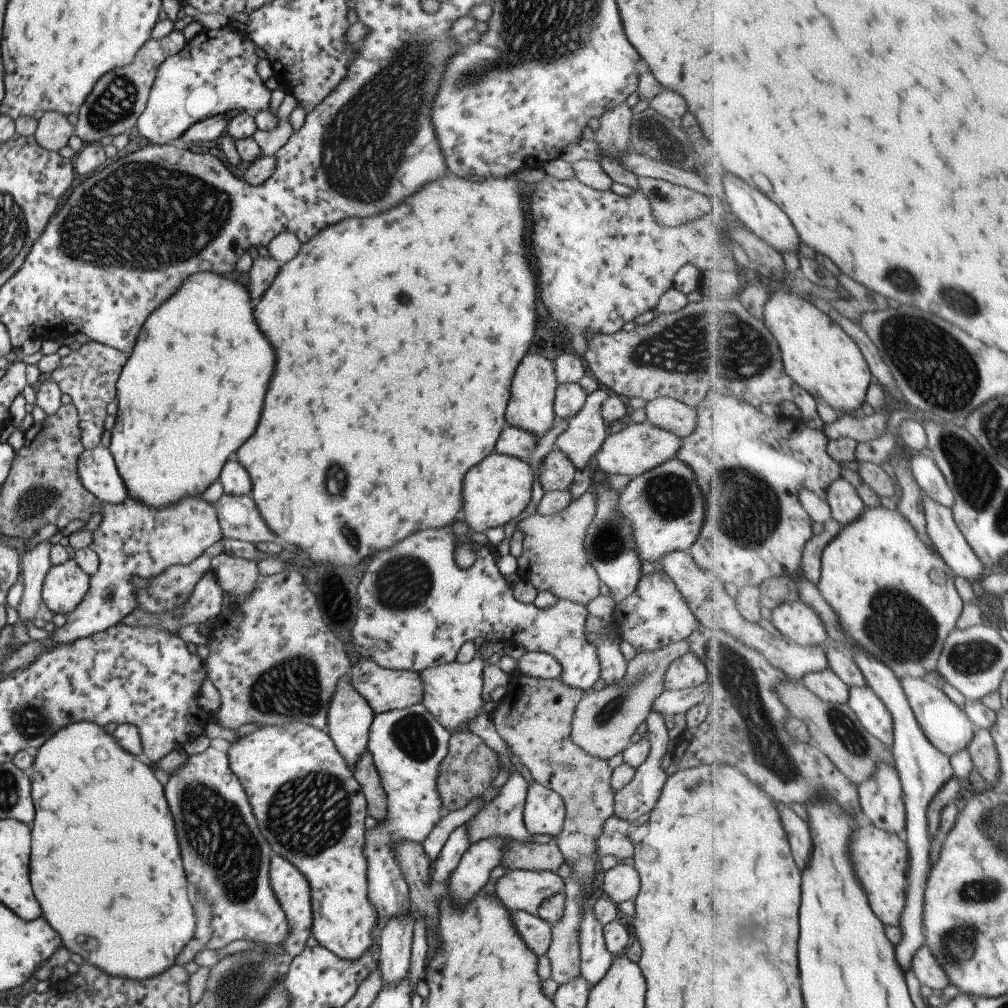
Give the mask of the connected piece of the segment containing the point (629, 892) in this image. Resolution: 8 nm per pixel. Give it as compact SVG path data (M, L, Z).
M627 864L614 865L603 872L598 891L616 905L623 900L633 900L639 890L639 876L635 868Z

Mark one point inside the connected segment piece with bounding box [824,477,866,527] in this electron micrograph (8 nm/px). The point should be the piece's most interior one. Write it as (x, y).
(846, 506)

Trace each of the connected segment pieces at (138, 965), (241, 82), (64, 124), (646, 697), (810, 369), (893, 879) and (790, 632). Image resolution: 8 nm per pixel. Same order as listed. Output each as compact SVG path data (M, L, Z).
M73 722L63 728L59 728L53 736L39 748L33 756L30 771L27 774L30 782L31 800L35 810L33 822L29 826L31 830L31 846L29 853L29 882L33 896L41 908L41 917L53 928L53 932L61 938L61 944L70 953L79 954L87 965L97 966L101 972L109 976L119 976L119 978L129 978L129 980L143 980L143 978L153 978L165 972L169 966L175 962L175 956L191 940L194 934L194 912L191 904L185 900L185 874L181 868L181 858L179 858L179 846L175 838L175 828L173 828L173 818L169 814L169 808L165 804L163 786L153 775L149 765L141 763L136 755L125 752L119 742L108 734L103 726L97 726L93 722Z
M226 26L199 31L191 40L185 41L181 52L168 56L159 64L145 108L135 122L137 132L151 144L165 144L179 138L191 124L218 114L225 114L231 110L245 110L257 114L262 110L268 110L270 91L257 75L257 60L255 45L246 35L227 30Z
M43 112L37 120L34 139L45 150L55 151L63 148L74 134L74 128L69 124L67 117L59 112Z
M686 639L655 650L640 652L626 662L621 682L604 686L601 690L589 690L574 708L570 724L570 738L583 752L609 760L623 752L635 732L635 728L647 718L653 699L664 689L663 674L669 663L689 652Z
M775 292L764 310L765 324L779 343L787 374L819 402L832 407L844 420L849 414L861 414L874 376L860 344L842 325L833 321L832 316L801 297L790 292Z
M875 825L861 827L857 830L857 836L853 836L853 864L857 868L857 876L869 892L869 900L872 903L873 910L877 913L886 926L901 926L901 916L905 914L907 908L907 876L909 876L909 848L904 836L885 832Z
M805 602L780 604L771 614L771 624L787 638L801 646L820 646L829 638L824 620Z

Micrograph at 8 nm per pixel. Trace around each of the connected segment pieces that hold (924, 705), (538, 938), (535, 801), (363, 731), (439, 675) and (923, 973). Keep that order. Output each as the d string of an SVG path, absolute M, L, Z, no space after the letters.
M903 676L900 678L909 704L916 713L917 720L920 721L921 728L929 740L932 741L941 752L945 752L947 756L952 757L953 754L969 747L975 733L975 724L969 718L968 712L964 708L959 708L945 692L940 685L933 683L927 678L915 678L915 676Z
M513 911L509 914L511 924L523 944L535 954L536 957L545 954L550 943L550 925L541 920L539 916L523 911Z
M542 784L527 787L522 817L530 834L545 834L555 839L564 821L564 802L554 791Z
M347 674L341 676L337 680L335 690L331 694L331 700L329 700L329 708L327 708L326 714L326 732L329 734L329 738L333 740L337 752L345 758L345 764L349 766L351 771L353 771L357 758L363 754L363 750L366 750L369 725L374 715L371 708L369 708L369 704L349 684Z
M477 648L473 659L468 663L439 664L439 666L429 666L425 670L418 672L421 686L423 686L423 700L421 705L425 710L447 730L449 734L455 734L459 730L467 730L465 722L475 718L477 714L484 712L483 699L481 697L482 668L481 652Z
M927 943L915 955L911 969L921 985L929 986L937 992L953 984L949 974L945 972L944 966L931 952Z

